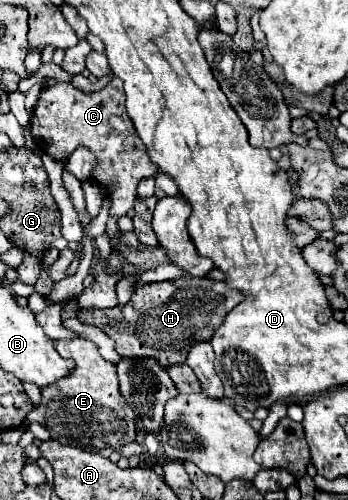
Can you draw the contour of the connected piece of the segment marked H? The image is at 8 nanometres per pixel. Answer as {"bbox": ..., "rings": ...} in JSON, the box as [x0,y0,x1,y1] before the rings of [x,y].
{"bbox":[77,278,243,368],"rings":[[[175,278],[155,284],[143,284],[125,306],[79,310],[77,318],[97,326],[115,340],[117,352],[125,358],[155,358],[163,368],[183,364],[189,348],[197,342],[209,342],[225,316],[241,302],[243,294],[231,290],[225,282],[205,278]]]}

